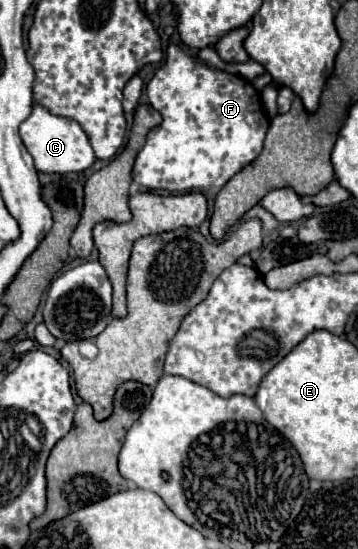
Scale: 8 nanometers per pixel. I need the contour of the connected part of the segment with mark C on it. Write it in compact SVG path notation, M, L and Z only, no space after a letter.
M39 104L33 106L31 116L21 124L21 140L29 150L29 154L33 156L35 168L39 172L59 172L59 174L83 172L91 168L93 162L97 160L87 134L81 130L81 126L75 120L55 116Z

